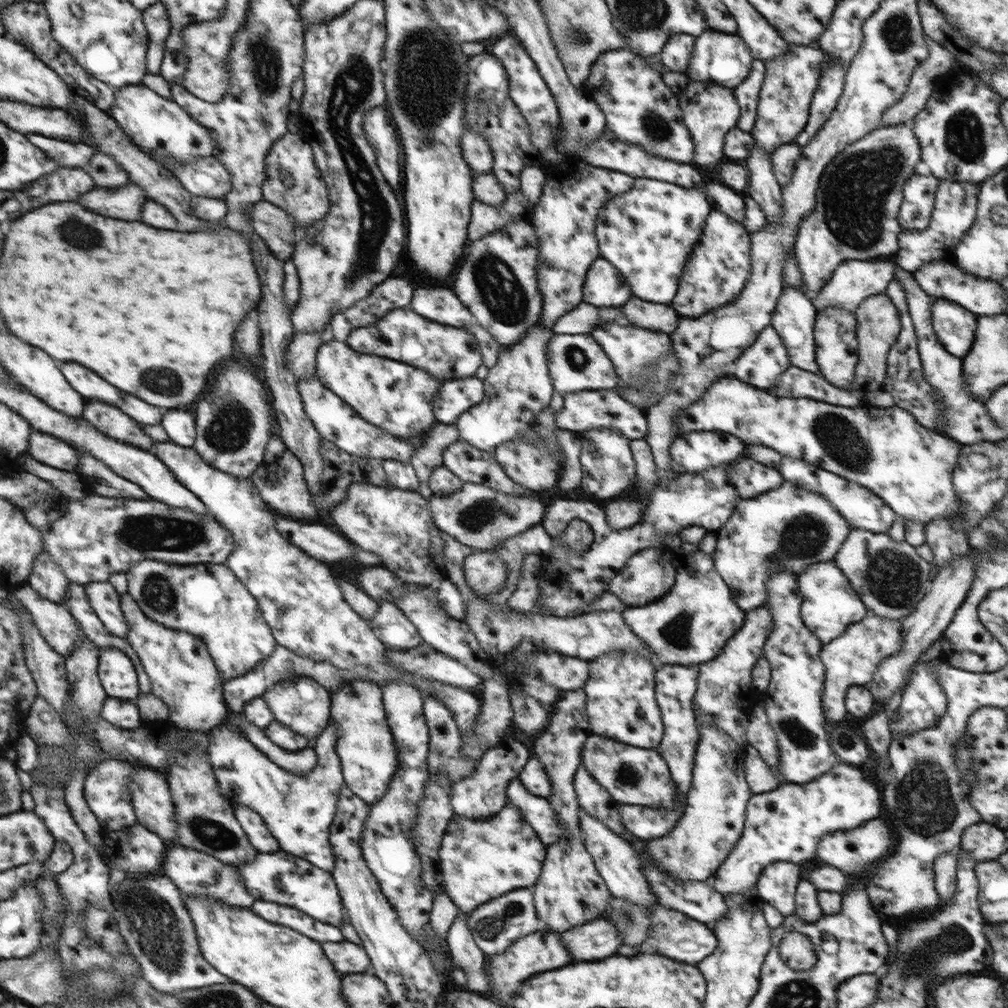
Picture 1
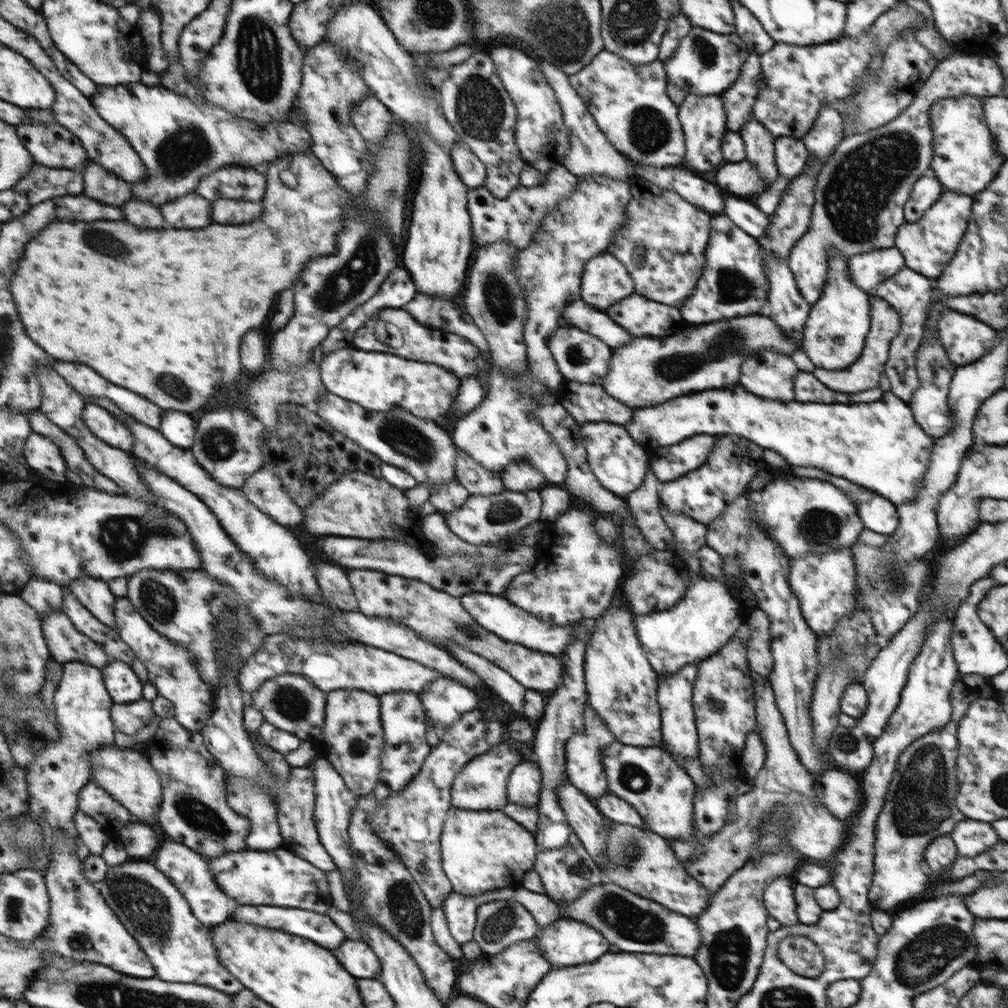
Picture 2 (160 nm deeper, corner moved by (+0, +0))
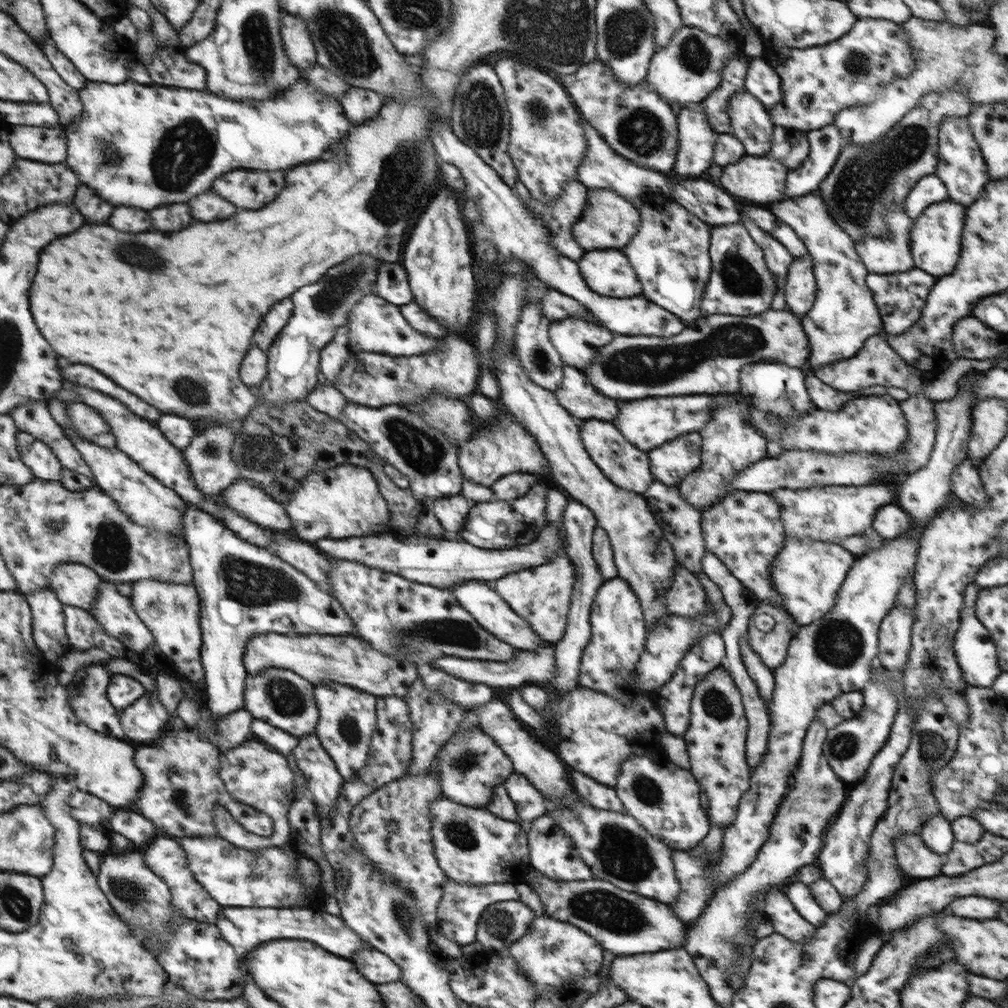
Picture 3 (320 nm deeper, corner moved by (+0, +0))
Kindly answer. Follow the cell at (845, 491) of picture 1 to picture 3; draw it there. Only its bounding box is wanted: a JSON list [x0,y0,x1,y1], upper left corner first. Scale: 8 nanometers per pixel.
[870,503,911,540]

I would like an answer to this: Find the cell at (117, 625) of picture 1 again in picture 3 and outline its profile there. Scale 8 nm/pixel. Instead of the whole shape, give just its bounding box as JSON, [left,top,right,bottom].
[49,563,103,612]

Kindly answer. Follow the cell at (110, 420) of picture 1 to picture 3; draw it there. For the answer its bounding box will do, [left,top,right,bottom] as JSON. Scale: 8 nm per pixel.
[69,401,118,449]

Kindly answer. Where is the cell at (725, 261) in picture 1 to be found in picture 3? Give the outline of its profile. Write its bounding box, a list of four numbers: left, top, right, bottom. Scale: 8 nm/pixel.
[702,222,777,317]

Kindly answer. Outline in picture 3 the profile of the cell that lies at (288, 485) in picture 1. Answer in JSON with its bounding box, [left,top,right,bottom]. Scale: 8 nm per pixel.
[222,478,293,531]

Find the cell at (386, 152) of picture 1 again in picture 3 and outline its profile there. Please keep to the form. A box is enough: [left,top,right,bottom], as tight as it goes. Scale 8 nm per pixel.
[340,87,383,125]

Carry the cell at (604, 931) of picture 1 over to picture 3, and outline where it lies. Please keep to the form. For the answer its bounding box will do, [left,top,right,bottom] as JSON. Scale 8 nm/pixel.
[504,916,603,1000]

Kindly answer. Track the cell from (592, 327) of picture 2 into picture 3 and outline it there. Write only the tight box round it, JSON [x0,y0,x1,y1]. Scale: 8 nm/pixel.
[540,289,601,325]

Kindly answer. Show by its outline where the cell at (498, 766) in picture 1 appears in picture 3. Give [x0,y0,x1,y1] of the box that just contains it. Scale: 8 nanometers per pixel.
[436,728,513,806]

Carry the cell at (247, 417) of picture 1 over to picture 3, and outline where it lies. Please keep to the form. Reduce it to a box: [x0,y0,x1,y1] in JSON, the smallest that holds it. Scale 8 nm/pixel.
[184,422,243,496]

